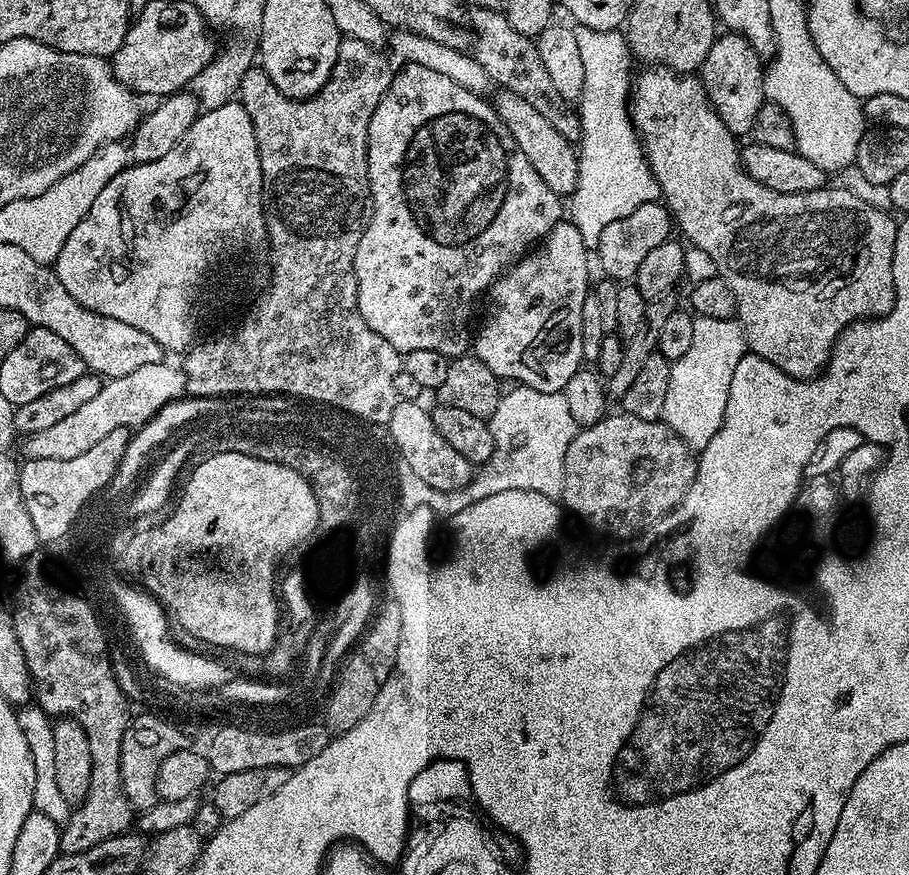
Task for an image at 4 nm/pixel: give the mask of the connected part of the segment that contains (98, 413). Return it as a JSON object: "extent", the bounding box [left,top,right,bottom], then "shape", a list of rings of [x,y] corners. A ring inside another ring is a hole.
{"extent":[23,362,186,460],"shape":[[[158,362],[154,366],[142,366],[122,378],[114,378],[101,383],[98,394],[90,402],[85,402],[74,414],[67,415],[46,430],[29,432],[23,437],[24,456],[30,460],[54,458],[78,458],[98,443],[106,434],[119,428],[136,430],[147,424],[152,416],[158,414],[172,400],[179,400],[186,392],[186,377],[183,367],[176,368],[169,362]]]}

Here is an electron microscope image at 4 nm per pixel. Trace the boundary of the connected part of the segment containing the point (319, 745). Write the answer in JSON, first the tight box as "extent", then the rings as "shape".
{"extent":[206,723,330,776],"shape":[[[323,723],[306,727],[303,731],[288,732],[288,735],[251,736],[243,726],[225,726],[216,729],[216,735],[207,741],[206,755],[208,767],[213,773],[225,776],[238,770],[254,770],[266,766],[282,766],[293,770],[301,768],[314,754],[318,754],[328,745],[330,733]]]}

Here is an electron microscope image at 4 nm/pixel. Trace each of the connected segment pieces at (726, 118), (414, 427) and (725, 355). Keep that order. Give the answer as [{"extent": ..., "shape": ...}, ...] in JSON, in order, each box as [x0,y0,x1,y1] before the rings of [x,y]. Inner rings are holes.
[{"extent":[698,31,765,137],"shape":[[[725,31],[717,35],[714,46],[710,46],[710,54],[706,54],[704,67],[698,75],[704,82],[704,89],[713,110],[722,118],[725,133],[747,137],[754,126],[754,118],[758,118],[758,110],[764,103],[765,65],[762,57],[746,42],[739,32]]]},{"extent":[386,400,474,491],"shape":[[[414,400],[397,402],[394,414],[390,414],[386,425],[389,434],[393,436],[406,462],[410,462],[410,470],[414,470],[414,474],[418,474],[418,478],[422,478],[426,486],[440,491],[466,487],[472,481],[474,465],[466,458],[462,458],[462,454],[458,454],[458,450],[454,450],[454,446],[450,446],[450,442],[442,438],[442,434],[438,434],[431,411],[427,407],[424,409],[422,405],[423,403]]]},{"extent":[662,318,746,454],"shape":[[[733,318],[694,319],[694,339],[682,358],[671,361],[670,386],[666,389],[666,402],[662,405],[663,423],[668,425],[693,453],[699,454],[718,434],[726,414],[726,398],[730,398],[730,382],[738,362],[746,354],[744,331],[739,320]]]}]

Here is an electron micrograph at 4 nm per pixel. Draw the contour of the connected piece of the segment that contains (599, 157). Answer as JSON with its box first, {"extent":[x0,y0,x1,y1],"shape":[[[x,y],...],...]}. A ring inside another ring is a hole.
{"extent":[570,24,661,246],"shape":[[[576,24],[572,28],[572,33],[577,39],[582,70],[585,71],[585,75],[582,82],[582,94],[578,101],[580,169],[578,170],[576,188],[570,197],[570,203],[572,203],[570,223],[578,226],[578,234],[582,234],[585,244],[595,246],[602,230],[606,230],[606,226],[610,226],[610,222],[618,222],[618,218],[626,218],[626,214],[630,214],[630,210],[634,210],[638,206],[659,201],[661,194],[658,182],[644,156],[644,145],[640,143],[640,138],[636,135],[636,128],[632,125],[630,93],[634,84],[632,73],[630,74],[632,55],[628,49],[627,37],[619,29],[598,31],[581,24]]]}

